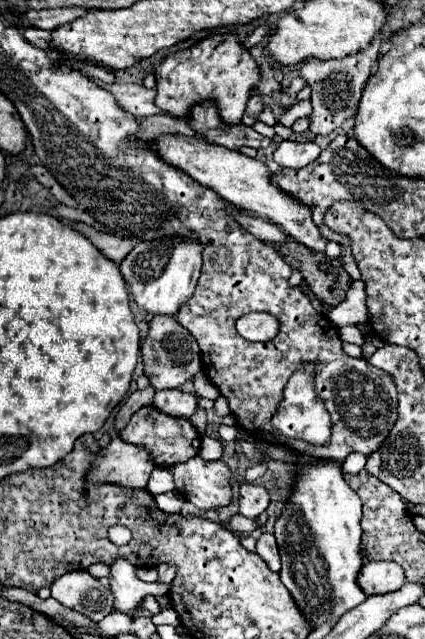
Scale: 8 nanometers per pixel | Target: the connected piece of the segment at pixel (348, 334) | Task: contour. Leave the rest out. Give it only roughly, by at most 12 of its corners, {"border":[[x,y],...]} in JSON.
{"border":[[357,326],[339,328],[341,340],[363,346],[365,338]]}

